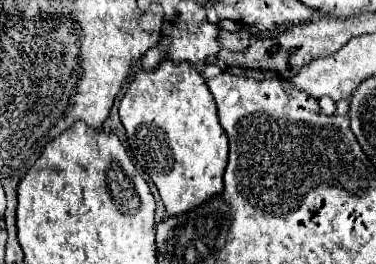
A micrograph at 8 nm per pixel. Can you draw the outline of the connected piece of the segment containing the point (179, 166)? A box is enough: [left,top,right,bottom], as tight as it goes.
[118,60,228,214]

